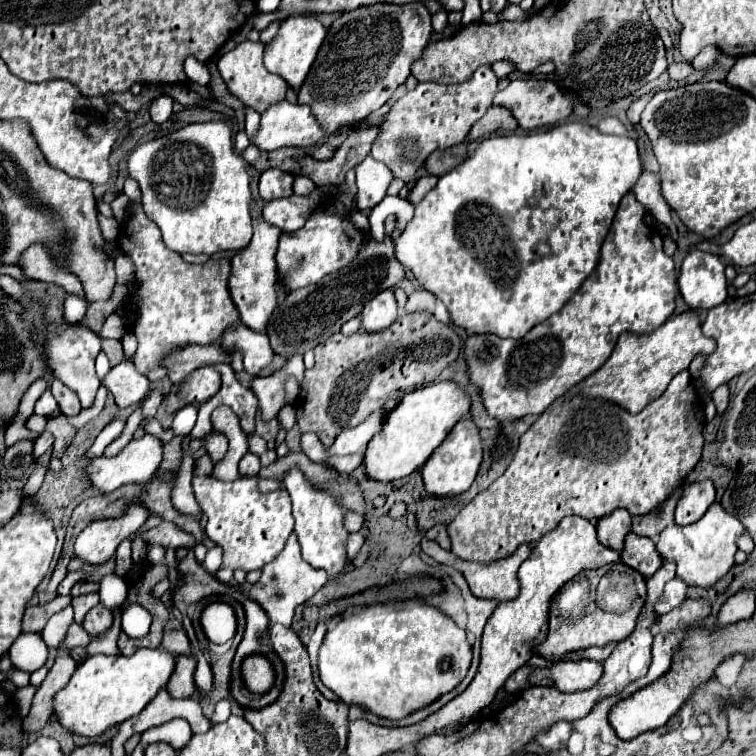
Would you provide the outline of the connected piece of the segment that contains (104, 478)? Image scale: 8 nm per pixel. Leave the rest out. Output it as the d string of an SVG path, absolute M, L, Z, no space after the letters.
M145 435L141 439L131 439L131 443L117 455L117 457L99 457L91 459L91 463L85 467L85 475L91 481L93 487L97 487L101 493L113 493L117 487L125 483L137 483L141 487L149 487L151 477L159 469L159 463L163 459L163 449L161 449L161 439L153 435Z

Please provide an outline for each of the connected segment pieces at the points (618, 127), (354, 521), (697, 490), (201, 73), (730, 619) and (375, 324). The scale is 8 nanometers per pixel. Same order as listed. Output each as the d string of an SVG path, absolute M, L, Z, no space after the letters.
M607 117L607 119L603 119L597 127L599 127L599 131L603 131L603 133L613 133L613 135L629 135L629 133L627 133L627 129L625 129L625 125L623 125L617 117Z
M347 511L347 515L343 519L345 519L345 527L347 527L349 533L359 531L361 525L363 525L363 517L359 513L353 513L353 511Z
M693 481L683 487L683 495L675 507L675 523L691 525L705 515L709 505L715 501L715 487L711 481Z
M187 57L185 73L193 83L199 83L199 85L209 85L211 81L211 71L207 69L207 65L199 63L195 57Z
M741 589L723 603L723 607L719 611L719 627L749 619L753 615L753 611L755 611L755 591Z
M383 291L375 295L375 299L371 299L371 303L365 305L361 319L363 319L361 331L373 333L387 329L397 319L397 301L393 291Z

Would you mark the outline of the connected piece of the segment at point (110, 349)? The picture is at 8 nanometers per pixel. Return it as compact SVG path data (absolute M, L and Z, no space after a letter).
M102 340L101 349L106 353L112 366L118 365L124 359L120 340Z

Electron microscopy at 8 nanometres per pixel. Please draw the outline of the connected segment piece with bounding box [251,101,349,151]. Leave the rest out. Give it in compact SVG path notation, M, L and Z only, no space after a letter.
M281 101L281 103L275 103L271 105L263 115L261 115L261 121L259 121L259 129L255 133L255 137L251 139L251 143L255 147L259 147L261 151L275 151L275 149L281 149L281 147L311 147L315 145L317 141L325 139L325 143L333 145L333 147L339 147L345 137L349 135L349 129L343 129L343 131L337 131L329 137L325 137L321 125L317 123L317 119L311 115L311 109L307 105L299 105L299 103L289 103L289 101Z

